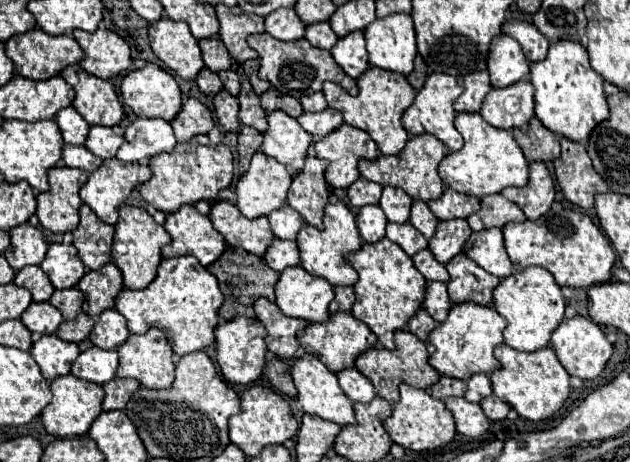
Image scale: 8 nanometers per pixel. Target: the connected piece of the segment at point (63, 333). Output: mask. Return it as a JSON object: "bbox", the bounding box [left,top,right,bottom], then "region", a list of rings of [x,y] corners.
{"bbox":[58,312,96,342],"region":[[[80,312],[74,320],[70,322],[62,322],[58,328],[58,338],[68,340],[68,342],[82,342],[84,338],[88,338],[88,334],[92,332],[96,320],[84,312]]]}

